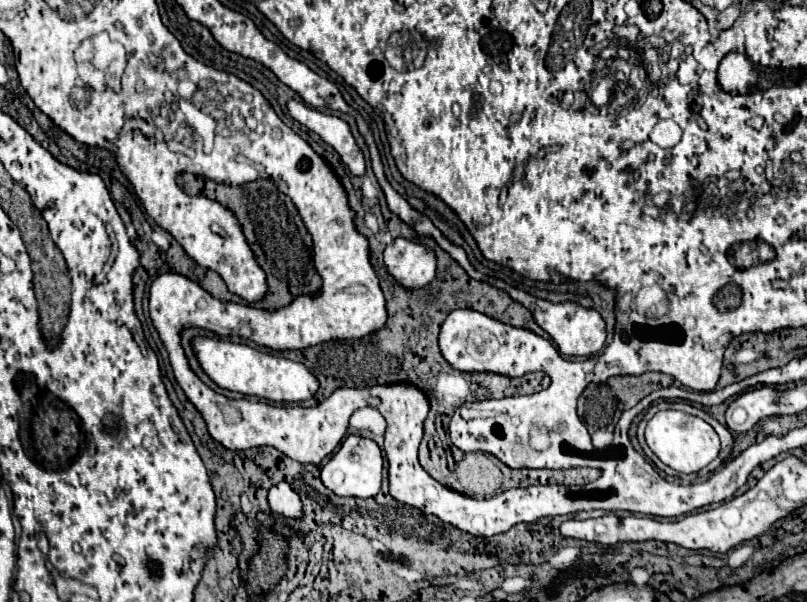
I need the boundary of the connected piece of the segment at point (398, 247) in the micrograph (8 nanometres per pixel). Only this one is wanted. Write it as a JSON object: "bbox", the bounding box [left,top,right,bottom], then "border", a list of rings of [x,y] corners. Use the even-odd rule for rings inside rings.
{"bbox":[383,238,435,288],"border":[[[397,238],[383,252],[385,266],[403,288],[423,288],[435,278],[435,254],[417,242]]]}

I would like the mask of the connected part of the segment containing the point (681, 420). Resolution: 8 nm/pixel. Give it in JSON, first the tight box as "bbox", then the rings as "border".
{"bbox":[645,410,721,474],"border":[[[679,410],[657,412],[647,424],[645,440],[647,440],[647,446],[657,454],[657,458],[663,464],[683,474],[699,472],[701,468],[705,468],[709,462],[717,458],[721,449],[719,436],[711,425],[697,416],[685,414]]]}

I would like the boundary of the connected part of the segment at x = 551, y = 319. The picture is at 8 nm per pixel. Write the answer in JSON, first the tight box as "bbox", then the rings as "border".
{"bbox":[531,298,605,356],"border":[[[537,298],[535,308],[531,312],[533,312],[533,320],[537,322],[537,326],[543,328],[551,336],[551,340],[555,340],[561,354],[593,356],[593,354],[601,352],[601,348],[605,344],[605,322],[597,310],[587,310],[587,308],[581,308],[571,302],[553,304],[553,302],[545,302],[545,300]]]}

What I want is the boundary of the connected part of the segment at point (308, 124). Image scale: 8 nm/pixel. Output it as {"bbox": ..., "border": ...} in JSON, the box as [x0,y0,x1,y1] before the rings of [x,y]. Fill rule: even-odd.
{"bbox":[287,100,365,176],"border":[[[289,100],[287,110],[297,122],[301,122],[305,128],[313,130],[315,134],[321,136],[321,140],[325,140],[329,146],[333,146],[339,152],[341,160],[351,170],[351,174],[355,174],[355,176],[365,174],[363,152],[355,144],[355,138],[347,126],[347,122],[343,122],[337,116],[317,112],[315,108],[309,108],[297,100]]]}

